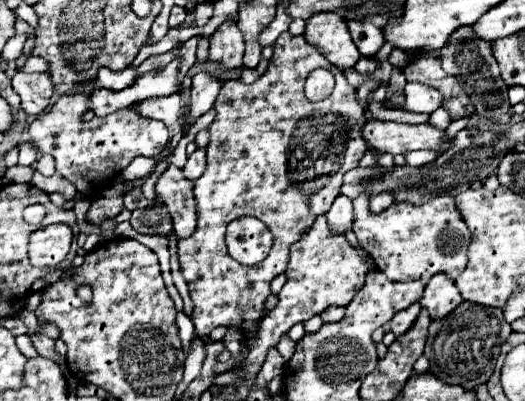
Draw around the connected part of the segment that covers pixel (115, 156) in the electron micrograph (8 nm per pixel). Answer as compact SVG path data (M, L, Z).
M85 93L61 95L55 105L47 107L47 111L43 115L39 115L35 121L31 121L31 125L29 125L29 141L39 151L39 155L49 153L49 155L55 157L57 173L61 177L65 177L67 181L71 181L75 185L77 193L85 195L87 199L93 199L105 187L109 187L113 183L113 179L121 173L121 169L125 169L131 163L133 157L137 157L137 155L159 157L163 153L163 149L167 147L169 132L162 121L139 115L135 105L119 109L119 111L107 115L107 117L93 117L91 121L83 121L83 115L89 111L87 105L89 105L89 95L85 95Z

